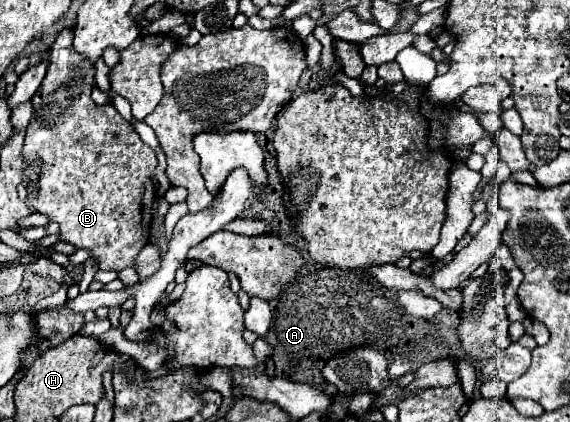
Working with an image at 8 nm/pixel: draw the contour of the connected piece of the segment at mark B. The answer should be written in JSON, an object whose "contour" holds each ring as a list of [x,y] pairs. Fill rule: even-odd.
{"contour":[[[74,26],[60,30],[56,42],[50,48],[50,66],[46,78],[32,98],[34,116],[26,128],[24,158],[26,164],[42,158],[44,172],[38,180],[38,196],[28,198],[26,182],[18,186],[18,192],[22,194],[24,202],[30,202],[30,208],[40,214],[48,214],[54,222],[60,224],[60,238],[64,242],[70,242],[76,248],[88,248],[92,256],[98,258],[102,270],[120,272],[128,266],[134,266],[138,252],[150,240],[150,224],[156,200],[156,188],[152,182],[156,154],[140,140],[130,122],[126,122],[114,106],[98,106],[92,102],[90,92],[96,84],[94,66],[74,50],[72,30]]]}

